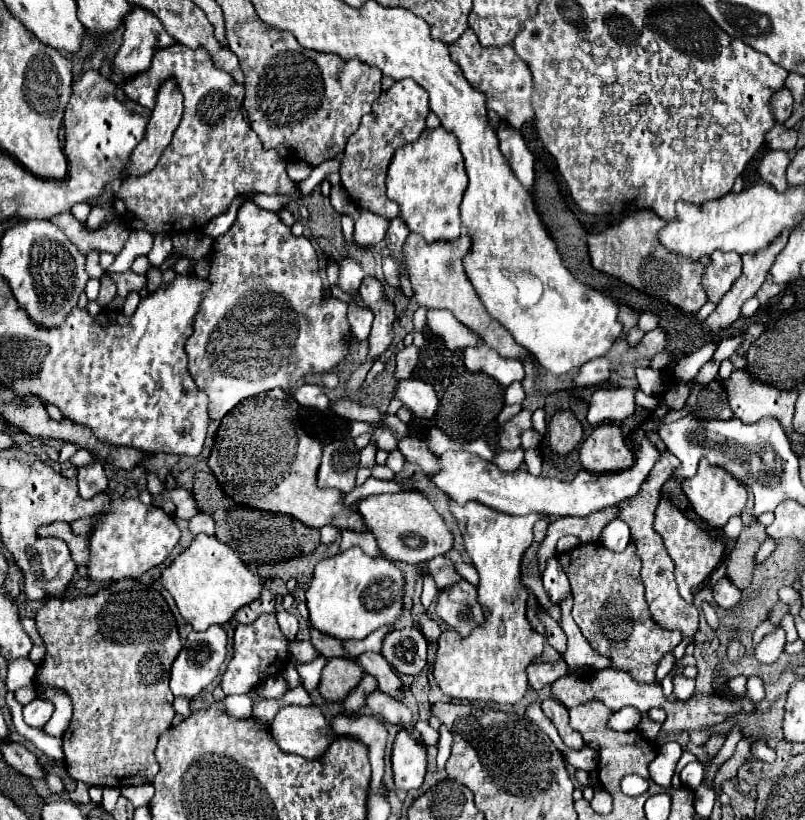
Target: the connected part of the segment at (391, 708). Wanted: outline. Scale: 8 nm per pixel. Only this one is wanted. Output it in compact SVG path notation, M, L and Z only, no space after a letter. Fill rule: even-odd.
M374 691L372 695L368 695L366 705L372 709L374 715L380 715L384 721L404 725L404 729L408 729L408 733L410 733L410 735L412 735L420 745L424 745L422 735L414 729L412 711L410 711L404 703L392 699L390 695L386 695L386 693L382 693L382 691Z

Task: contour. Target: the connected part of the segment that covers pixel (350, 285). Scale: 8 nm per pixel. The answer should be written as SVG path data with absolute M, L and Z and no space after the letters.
M342 259L340 261L340 287L346 293L356 293L362 279L364 279L364 271L354 259Z

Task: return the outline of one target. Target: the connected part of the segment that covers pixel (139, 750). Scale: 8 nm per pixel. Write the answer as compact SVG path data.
M124 579L94 595L50 599L38 611L36 623L46 643L46 657L36 681L64 689L74 703L70 727L62 737L68 773L78 781L98 787L122 789L152 783L158 773L158 761L154 757L156 741L174 719L174 695L168 687L170 665L182 647L176 619L164 597L136 579Z

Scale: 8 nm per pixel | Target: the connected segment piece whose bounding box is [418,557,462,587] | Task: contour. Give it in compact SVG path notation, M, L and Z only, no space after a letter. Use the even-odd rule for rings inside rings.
M434 557L430 563L424 563L424 565L418 565L418 573L424 575L428 573L430 577L434 577L434 583L438 587L448 587L456 581L460 581L462 577L454 571L452 567L452 561L448 557Z

